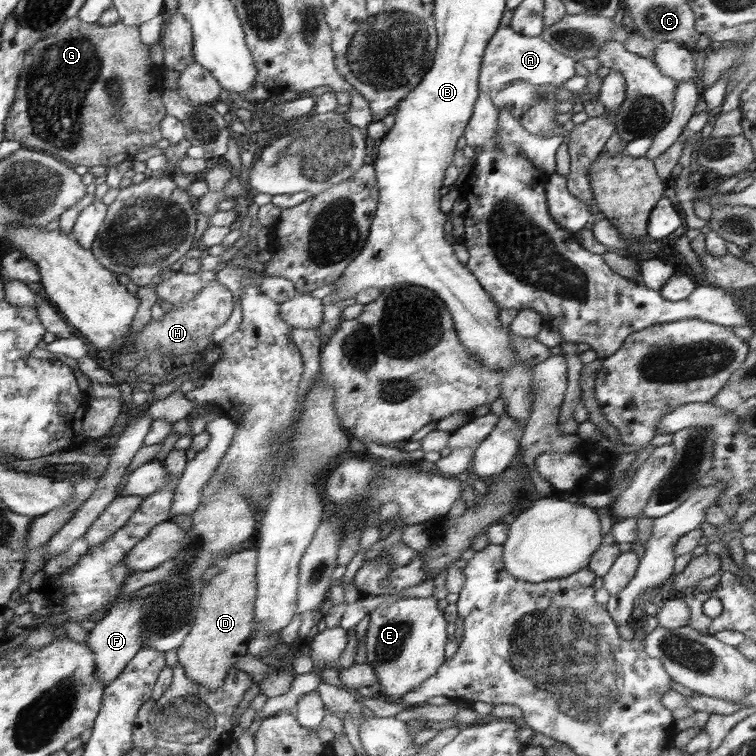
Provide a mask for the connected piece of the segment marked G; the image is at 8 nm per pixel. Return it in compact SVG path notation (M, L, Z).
M78 16L65 21L62 28L56 33L52 33L36 43L27 51L23 62L22 73L19 78L17 93L15 94L14 105L11 107L10 116L6 121L6 140L16 140L23 147L44 150L48 154L56 154L58 158L72 162L76 166L116 166L124 160L134 160L136 152L142 146L150 146L163 137L162 121L168 115L163 100L160 100L160 90L156 90L154 76L152 76L152 60L150 60L150 50L148 45L141 42L139 27L128 26L122 21L118 21L112 26L102 26L96 23L84 22Z

